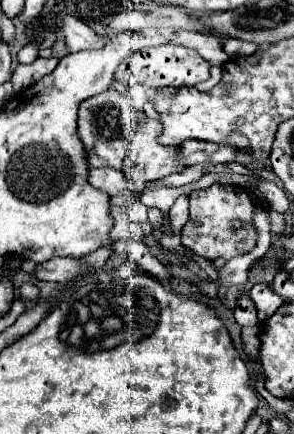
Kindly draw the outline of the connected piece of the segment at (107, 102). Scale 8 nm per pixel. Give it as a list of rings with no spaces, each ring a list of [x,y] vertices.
[[[109,87],[107,91],[85,99],[79,105],[79,119],[77,119],[77,127],[79,127],[79,137],[85,145],[87,151],[87,159],[89,165],[95,169],[103,169],[103,167],[111,167],[117,171],[123,171],[123,161],[127,159],[127,135],[133,129],[131,125],[131,113],[133,105],[129,103],[129,99],[125,95],[121,95],[117,89]]]

